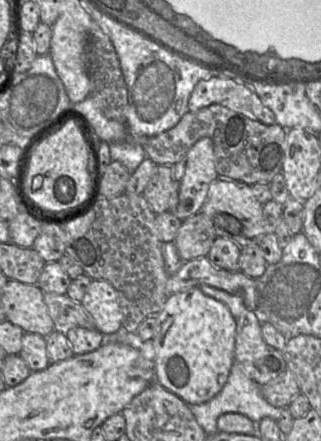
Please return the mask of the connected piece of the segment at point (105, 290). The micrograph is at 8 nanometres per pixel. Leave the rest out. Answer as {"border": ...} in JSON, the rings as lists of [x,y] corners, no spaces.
{"border":[[[92,280],[80,303],[93,317],[96,329],[103,335],[116,333],[123,326],[123,313],[120,306],[118,292],[109,281]]]}

